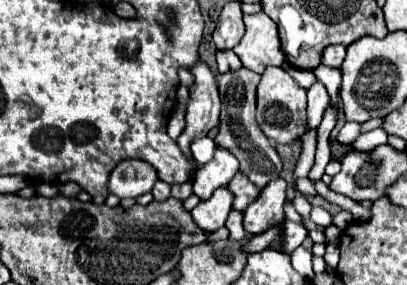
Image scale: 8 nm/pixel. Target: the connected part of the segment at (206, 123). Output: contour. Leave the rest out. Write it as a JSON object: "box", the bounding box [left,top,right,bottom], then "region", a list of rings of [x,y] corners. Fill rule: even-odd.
{"box":[177,58,219,156],"region":[[[199,58],[197,64],[189,68],[193,74],[193,84],[189,86],[189,104],[187,104],[187,126],[183,134],[177,138],[177,144],[181,150],[191,156],[191,142],[197,138],[207,136],[211,128],[217,126],[219,120],[219,92],[217,92],[217,80],[211,72],[211,68]]]}

